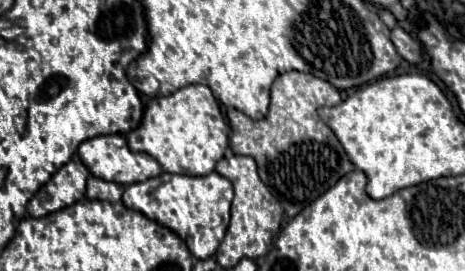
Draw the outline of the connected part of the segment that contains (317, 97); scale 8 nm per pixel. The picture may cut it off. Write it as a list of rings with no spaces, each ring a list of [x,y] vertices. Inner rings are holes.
[[[286,71],[280,73],[270,91],[270,111],[264,119],[248,119],[236,109],[228,109],[230,115],[230,149],[238,155],[254,157],[258,175],[268,191],[280,201],[288,217],[298,215],[302,207],[318,199],[322,191],[328,191],[342,175],[350,173],[350,163],[340,141],[332,129],[318,117],[318,107],[338,105],[340,93],[324,79],[310,73]]]

